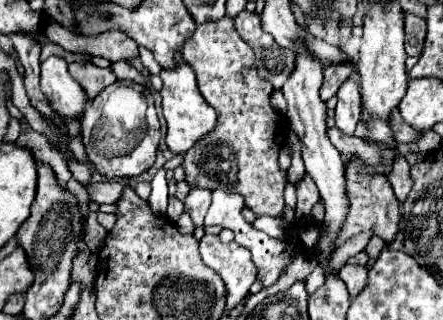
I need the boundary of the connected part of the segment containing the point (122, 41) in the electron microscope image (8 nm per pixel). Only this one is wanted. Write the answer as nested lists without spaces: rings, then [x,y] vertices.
[[[49,20],[45,24],[45,34],[51,38],[53,44],[59,44],[63,50],[73,54],[91,54],[107,60],[131,60],[139,56],[135,40],[131,40],[119,30],[107,30],[95,36],[83,36],[67,32],[59,24],[55,24],[55,20]]]

